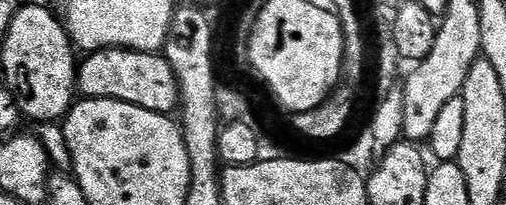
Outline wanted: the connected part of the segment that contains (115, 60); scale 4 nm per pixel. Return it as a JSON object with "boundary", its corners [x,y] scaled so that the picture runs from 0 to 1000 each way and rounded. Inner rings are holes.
{"boundary":[[[194,239],[178,254],[152,341],[152,424],[162,478],[202,473],[259,502],[291,541],[340,556],[358,488],[350,351],[316,254],[277,259],[265,239]]]}

